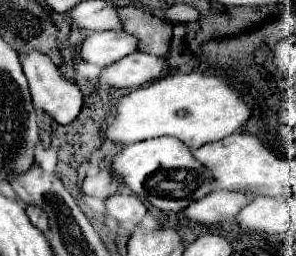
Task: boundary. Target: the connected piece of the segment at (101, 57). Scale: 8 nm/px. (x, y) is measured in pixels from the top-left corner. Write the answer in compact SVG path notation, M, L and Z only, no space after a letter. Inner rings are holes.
M109 30L109 32L91 34L81 44L79 56L85 62L97 64L97 66L107 66L135 50L137 50L137 40L131 34L127 34L125 30Z

